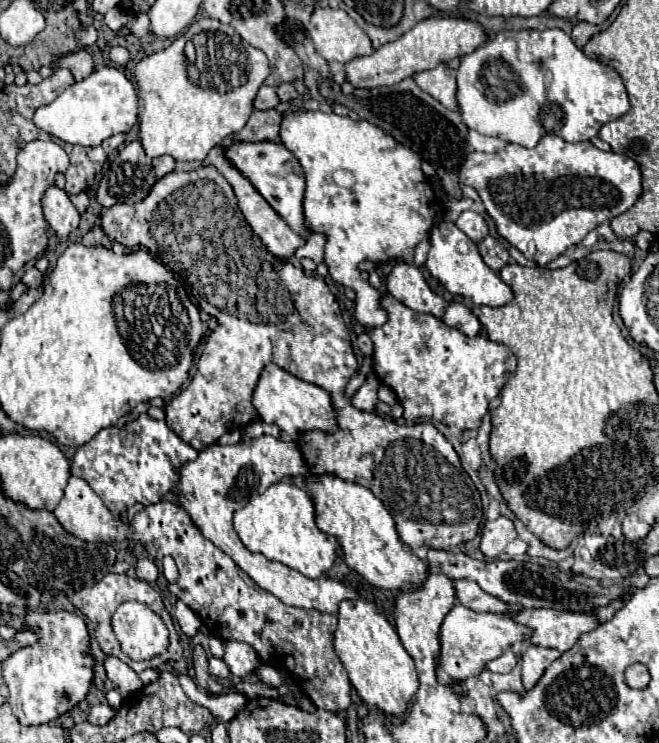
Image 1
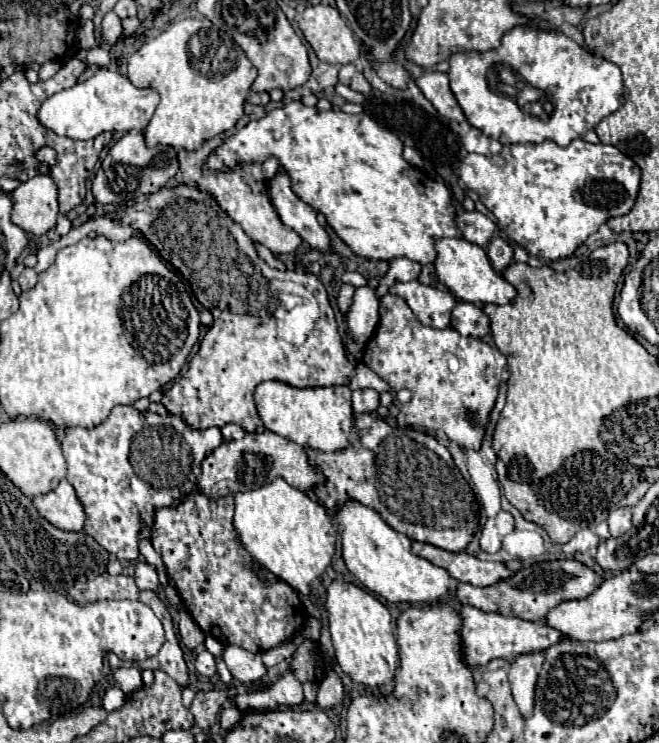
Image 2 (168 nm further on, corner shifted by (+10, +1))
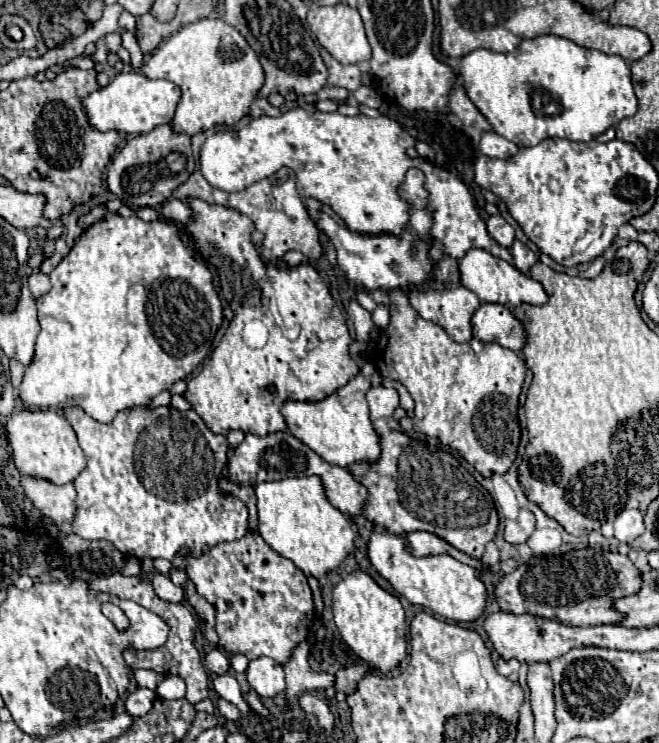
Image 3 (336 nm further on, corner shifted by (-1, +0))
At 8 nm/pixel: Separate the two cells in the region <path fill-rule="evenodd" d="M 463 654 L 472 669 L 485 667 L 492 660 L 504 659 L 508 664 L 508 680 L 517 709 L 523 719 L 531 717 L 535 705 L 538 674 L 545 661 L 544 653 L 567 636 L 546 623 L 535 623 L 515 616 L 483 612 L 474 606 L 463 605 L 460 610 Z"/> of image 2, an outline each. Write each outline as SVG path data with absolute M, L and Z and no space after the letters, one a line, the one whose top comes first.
M463 605L460 610L461 638L463 654L472 669L485 667L492 660L504 659L510 664L520 654L546 653L554 644L567 639L567 636L546 623L535 623L515 616L502 616L493 612L483 612L474 606Z
M544 653L520 654L508 664L508 680L517 709L523 719L531 717L535 705L538 674L545 661Z

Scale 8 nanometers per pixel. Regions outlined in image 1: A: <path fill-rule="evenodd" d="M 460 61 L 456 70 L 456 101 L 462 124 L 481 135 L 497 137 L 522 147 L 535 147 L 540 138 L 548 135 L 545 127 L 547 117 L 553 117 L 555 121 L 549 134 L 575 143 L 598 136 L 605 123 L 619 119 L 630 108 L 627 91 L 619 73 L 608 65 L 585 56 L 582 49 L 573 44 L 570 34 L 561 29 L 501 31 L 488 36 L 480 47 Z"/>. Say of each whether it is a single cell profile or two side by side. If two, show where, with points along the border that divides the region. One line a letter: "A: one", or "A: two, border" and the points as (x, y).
A: one

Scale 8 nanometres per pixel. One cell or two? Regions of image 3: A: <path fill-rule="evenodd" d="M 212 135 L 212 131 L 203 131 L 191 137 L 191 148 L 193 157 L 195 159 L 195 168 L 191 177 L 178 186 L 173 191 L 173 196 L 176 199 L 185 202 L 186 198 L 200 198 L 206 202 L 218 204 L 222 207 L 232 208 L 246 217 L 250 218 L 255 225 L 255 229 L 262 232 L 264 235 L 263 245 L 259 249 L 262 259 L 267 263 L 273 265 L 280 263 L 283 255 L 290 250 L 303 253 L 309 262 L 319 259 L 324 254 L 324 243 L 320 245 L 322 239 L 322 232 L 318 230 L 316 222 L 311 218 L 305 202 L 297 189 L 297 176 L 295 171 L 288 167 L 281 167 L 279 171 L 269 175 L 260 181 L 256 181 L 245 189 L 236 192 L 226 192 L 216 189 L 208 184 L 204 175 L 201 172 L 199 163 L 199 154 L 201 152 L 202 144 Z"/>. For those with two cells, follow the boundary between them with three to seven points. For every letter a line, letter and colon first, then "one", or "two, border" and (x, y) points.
A: one

